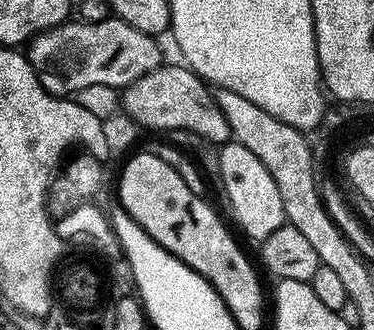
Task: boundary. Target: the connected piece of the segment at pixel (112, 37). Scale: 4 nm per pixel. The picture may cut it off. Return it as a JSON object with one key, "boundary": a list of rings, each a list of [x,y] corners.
{"boundary":[[[110,18],[94,24],[73,23],[66,22],[40,32],[33,37],[30,52],[27,52],[27,63],[34,73],[40,74],[41,86],[50,96],[65,98],[98,84],[124,90],[163,63],[158,37],[143,34],[143,30],[135,30],[135,26],[127,22]]]}

